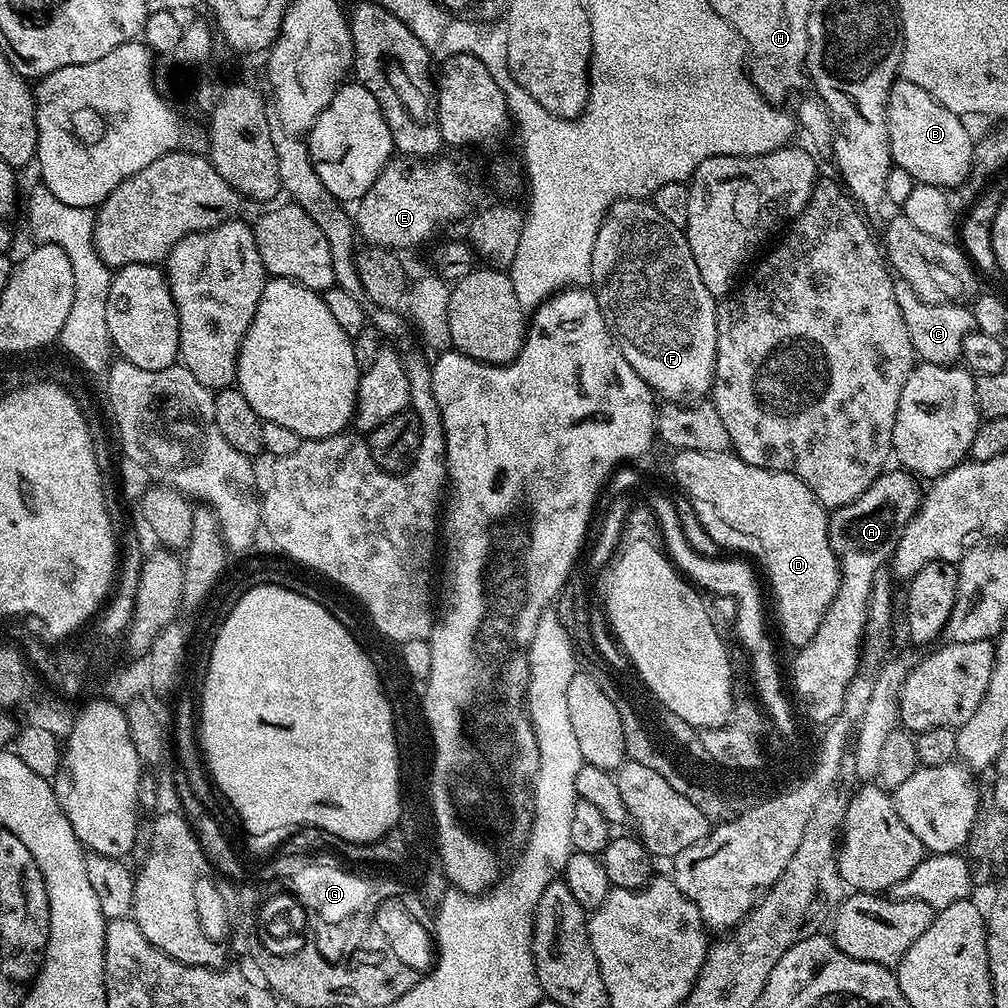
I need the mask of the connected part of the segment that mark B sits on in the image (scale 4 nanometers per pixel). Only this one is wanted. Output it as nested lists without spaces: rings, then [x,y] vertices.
[[[903,78],[894,81],[888,95],[886,122],[893,165],[906,170],[913,182],[951,190],[971,176],[974,136],[972,140],[961,116],[930,98],[922,86],[914,86],[914,82]]]

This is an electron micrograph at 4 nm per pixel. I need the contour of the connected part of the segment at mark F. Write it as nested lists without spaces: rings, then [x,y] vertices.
[[[647,199],[615,200],[610,206],[598,230],[598,238],[594,238],[590,284],[622,358],[630,362],[634,374],[638,374],[661,401],[688,402],[711,393],[712,379],[716,377],[718,300],[706,290],[702,274],[698,266],[694,266],[694,254],[690,254],[687,235],[666,222]]]

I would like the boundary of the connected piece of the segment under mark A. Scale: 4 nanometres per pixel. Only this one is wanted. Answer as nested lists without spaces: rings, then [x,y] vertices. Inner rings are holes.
[[[885,470],[854,502],[835,509],[828,518],[828,541],[836,555],[836,561],[840,564],[840,585],[834,602],[824,615],[824,622],[818,626],[818,630],[810,642],[795,653],[792,660],[792,684],[808,711],[812,720],[817,720],[820,726],[827,725],[836,719],[842,710],[842,698],[846,698],[846,686],[861,671],[860,668],[860,644],[866,640],[866,625],[868,623],[868,599],[872,593],[872,583],[876,577],[885,571],[886,565],[891,561],[894,550],[898,546],[900,529],[912,521],[914,514],[920,509],[922,488],[919,488],[917,477],[907,470],[891,472]]]

